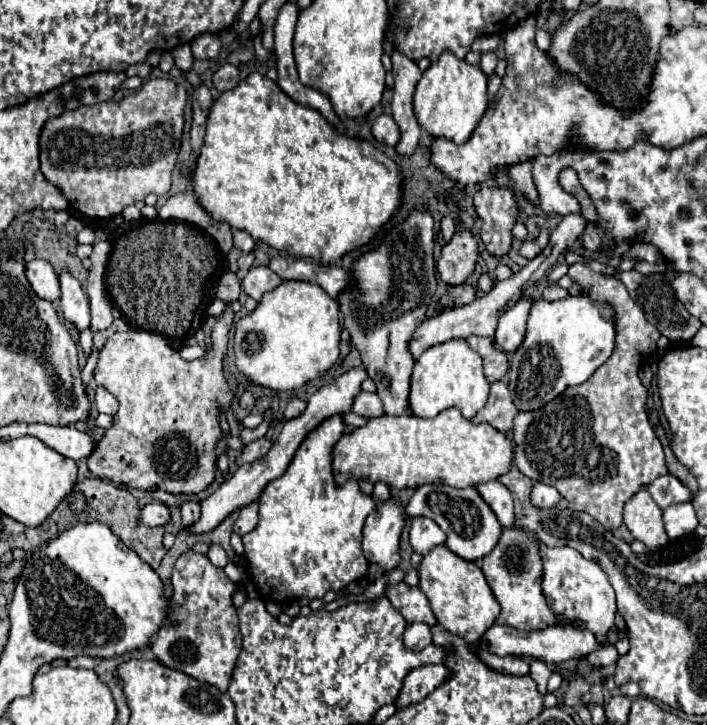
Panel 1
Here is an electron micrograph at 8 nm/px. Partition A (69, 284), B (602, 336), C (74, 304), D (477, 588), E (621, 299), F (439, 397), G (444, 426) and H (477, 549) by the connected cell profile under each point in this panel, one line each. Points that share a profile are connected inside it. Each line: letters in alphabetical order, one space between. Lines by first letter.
A C
B
D
E
F
G
H

